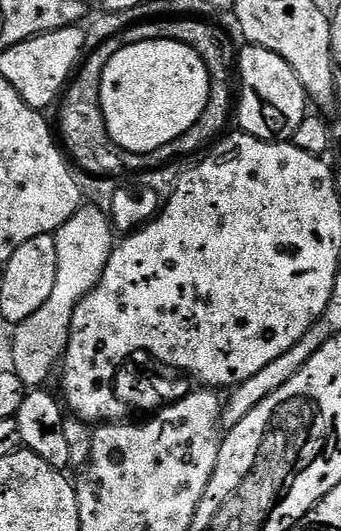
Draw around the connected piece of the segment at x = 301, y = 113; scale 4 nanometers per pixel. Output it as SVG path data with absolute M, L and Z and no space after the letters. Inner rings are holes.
M248 44L240 47L235 70L239 75L239 101L235 106L235 122L244 133L264 142L288 142L295 128L303 124L307 116L307 95L299 76L275 52L262 46ZM241 98L241 103L240 102Z

